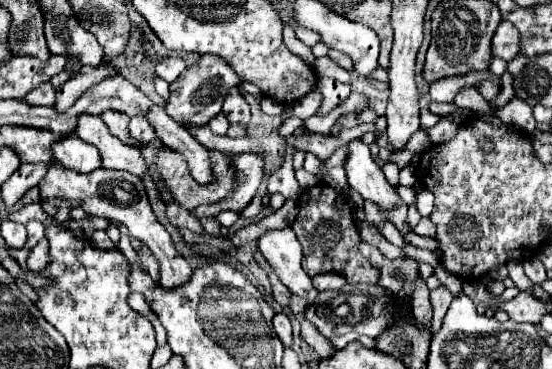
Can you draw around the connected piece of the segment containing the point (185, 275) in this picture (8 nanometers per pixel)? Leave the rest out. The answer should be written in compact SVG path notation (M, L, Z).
M51 159L47 175L43 177L43 181L37 187L41 191L41 201L63 199L63 201L71 203L73 207L81 207L89 215L97 215L111 223L125 225L129 235L143 241L159 259L159 263L161 263L159 283L163 285L163 289L177 289L179 285L185 285L187 281L191 281L193 269L191 269L189 261L175 251L167 229L155 219L149 199L145 195L145 185L139 177L135 177L127 171L113 171L113 169L103 169L103 167L91 171L91 173L75 173L71 169L59 167L57 161Z

